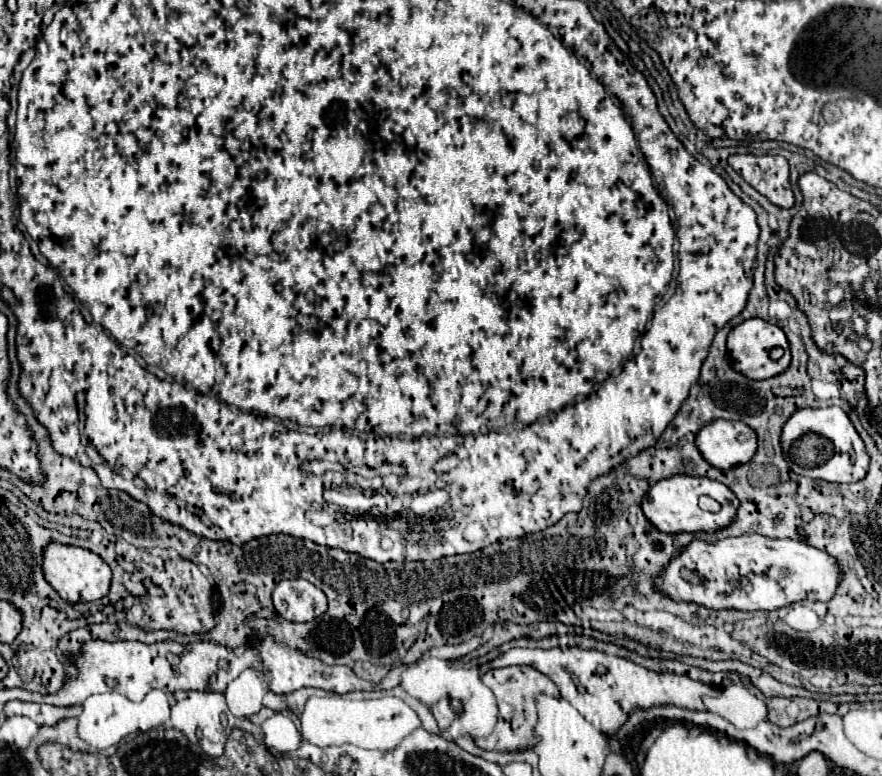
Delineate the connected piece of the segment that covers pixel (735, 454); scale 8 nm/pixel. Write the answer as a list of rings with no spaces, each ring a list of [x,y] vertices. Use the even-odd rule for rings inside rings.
[[[713,420],[697,432],[695,444],[711,466],[729,470],[753,458],[757,452],[757,434],[745,422]]]

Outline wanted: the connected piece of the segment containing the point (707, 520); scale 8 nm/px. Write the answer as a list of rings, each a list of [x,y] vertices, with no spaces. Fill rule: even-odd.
[[[679,474],[679,476],[659,480],[657,484],[653,484],[649,488],[649,492],[643,496],[643,502],[641,502],[641,510],[643,510],[645,518],[655,528],[659,528],[661,532],[667,532],[667,534],[715,532],[715,530],[725,528],[727,524],[731,524],[735,520],[737,506],[739,506],[739,500],[735,498],[735,494],[725,484],[711,480],[711,478],[697,478],[697,476],[687,476],[687,474]],[[701,494],[715,498],[721,504],[721,510],[715,512],[715,514],[701,510],[699,504],[697,504],[697,498]]]

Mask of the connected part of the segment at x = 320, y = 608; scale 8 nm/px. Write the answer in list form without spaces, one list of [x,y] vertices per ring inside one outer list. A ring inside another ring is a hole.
[[[303,578],[281,580],[273,590],[273,606],[289,622],[311,622],[327,610],[327,598]]]

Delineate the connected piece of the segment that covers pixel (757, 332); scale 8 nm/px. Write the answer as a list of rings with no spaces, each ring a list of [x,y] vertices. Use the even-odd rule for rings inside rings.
[[[749,318],[745,322],[741,322],[739,326],[735,326],[729,336],[727,336],[727,350],[729,350],[729,362],[731,368],[751,380],[767,380],[773,378],[777,374],[781,374],[789,364],[791,364],[791,352],[789,352],[789,342],[783,334],[783,330],[775,324],[769,324],[767,320],[761,318]],[[781,346],[785,350],[783,358],[779,360],[771,360],[769,358],[769,350]]]

